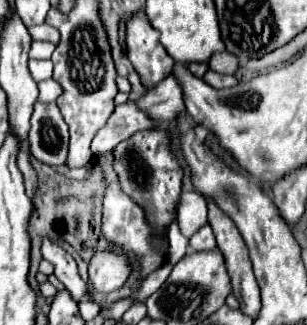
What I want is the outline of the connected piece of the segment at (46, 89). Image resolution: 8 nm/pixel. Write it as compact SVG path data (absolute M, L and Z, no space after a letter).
M53 78L39 82L39 100L43 100L43 102L57 100L57 96L61 96L61 92L63 92L61 86Z

